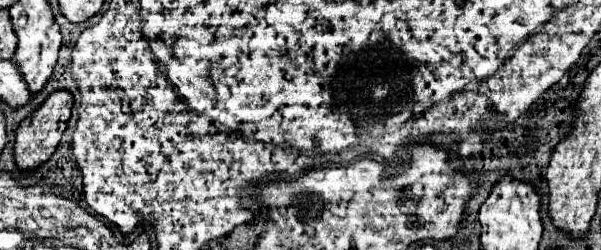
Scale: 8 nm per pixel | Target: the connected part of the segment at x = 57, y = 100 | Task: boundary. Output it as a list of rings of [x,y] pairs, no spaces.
[[[58,89],[54,93],[50,93],[46,97],[46,101],[42,105],[38,105],[16,129],[16,165],[20,169],[36,169],[38,165],[42,165],[44,161],[50,159],[50,155],[54,153],[56,145],[60,143],[60,137],[64,133],[64,129],[68,127],[68,119],[70,119],[70,111],[74,105],[74,95],[68,89]]]

